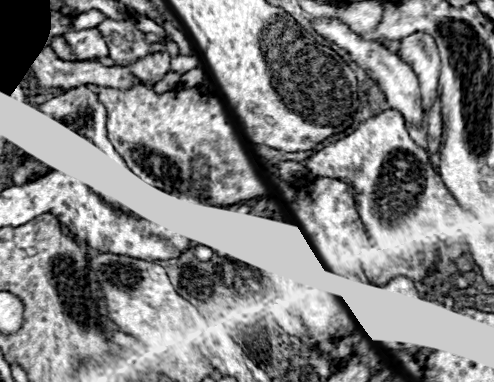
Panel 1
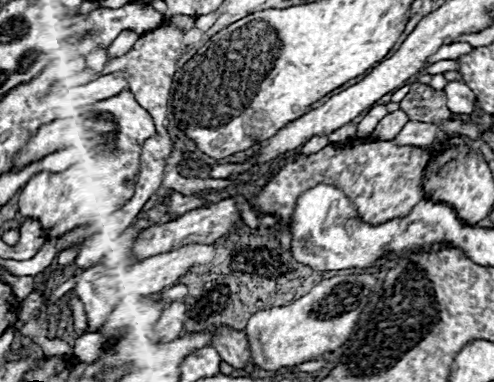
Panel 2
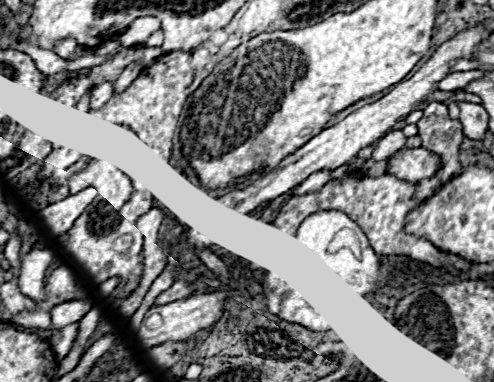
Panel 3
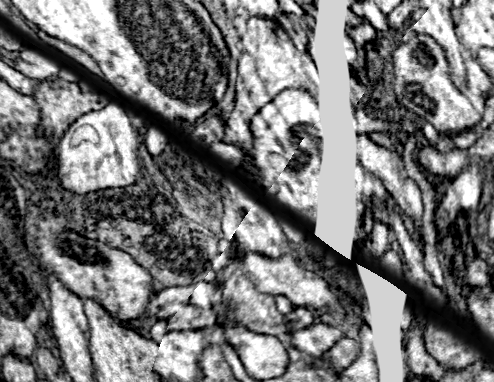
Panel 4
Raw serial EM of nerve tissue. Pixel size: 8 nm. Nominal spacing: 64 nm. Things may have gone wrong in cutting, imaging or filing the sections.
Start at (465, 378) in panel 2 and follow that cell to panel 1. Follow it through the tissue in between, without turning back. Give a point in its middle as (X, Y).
(3, 312)

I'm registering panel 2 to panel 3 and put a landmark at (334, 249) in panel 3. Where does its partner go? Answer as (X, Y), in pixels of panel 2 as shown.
(325, 218)

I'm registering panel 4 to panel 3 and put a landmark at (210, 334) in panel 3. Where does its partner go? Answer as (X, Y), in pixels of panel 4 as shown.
(216, 208)

